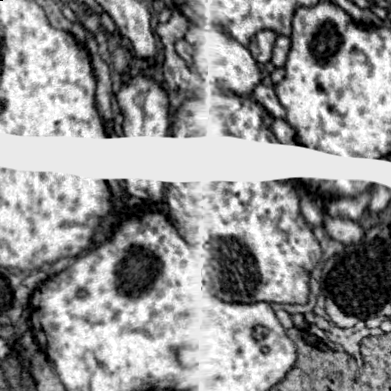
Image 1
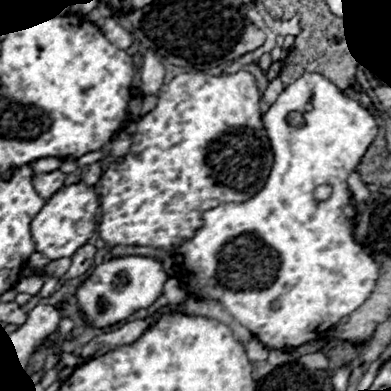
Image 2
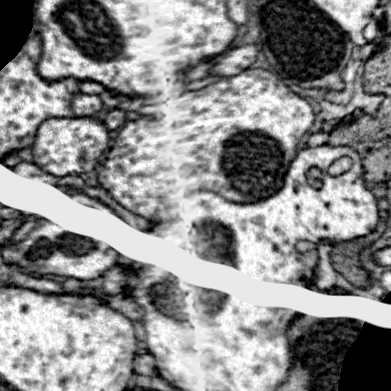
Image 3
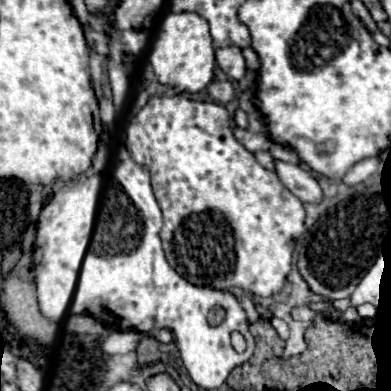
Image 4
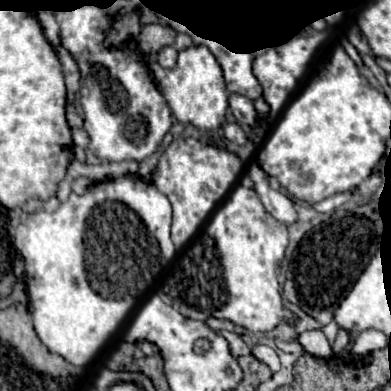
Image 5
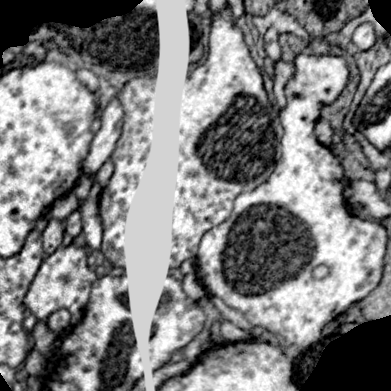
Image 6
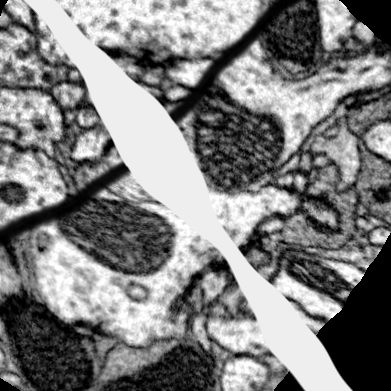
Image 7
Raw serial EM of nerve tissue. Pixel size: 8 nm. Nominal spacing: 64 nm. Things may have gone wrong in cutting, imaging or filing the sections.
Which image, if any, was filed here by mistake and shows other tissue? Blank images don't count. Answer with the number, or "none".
none

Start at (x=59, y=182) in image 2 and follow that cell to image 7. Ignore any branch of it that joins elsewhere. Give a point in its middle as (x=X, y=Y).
(x=68, y=94)

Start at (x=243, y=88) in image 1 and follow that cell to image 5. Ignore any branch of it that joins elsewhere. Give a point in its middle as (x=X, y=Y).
(x=195, y=90)

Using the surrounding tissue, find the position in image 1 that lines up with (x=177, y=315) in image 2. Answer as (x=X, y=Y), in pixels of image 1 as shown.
(x=100, y=195)

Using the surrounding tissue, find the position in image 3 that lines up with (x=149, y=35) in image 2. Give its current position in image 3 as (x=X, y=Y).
(x=270, y=23)

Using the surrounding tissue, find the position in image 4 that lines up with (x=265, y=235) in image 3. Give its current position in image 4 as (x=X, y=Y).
(x=146, y=278)

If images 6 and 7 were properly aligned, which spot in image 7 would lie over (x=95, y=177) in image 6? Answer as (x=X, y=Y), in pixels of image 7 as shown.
(x=173, y=83)

